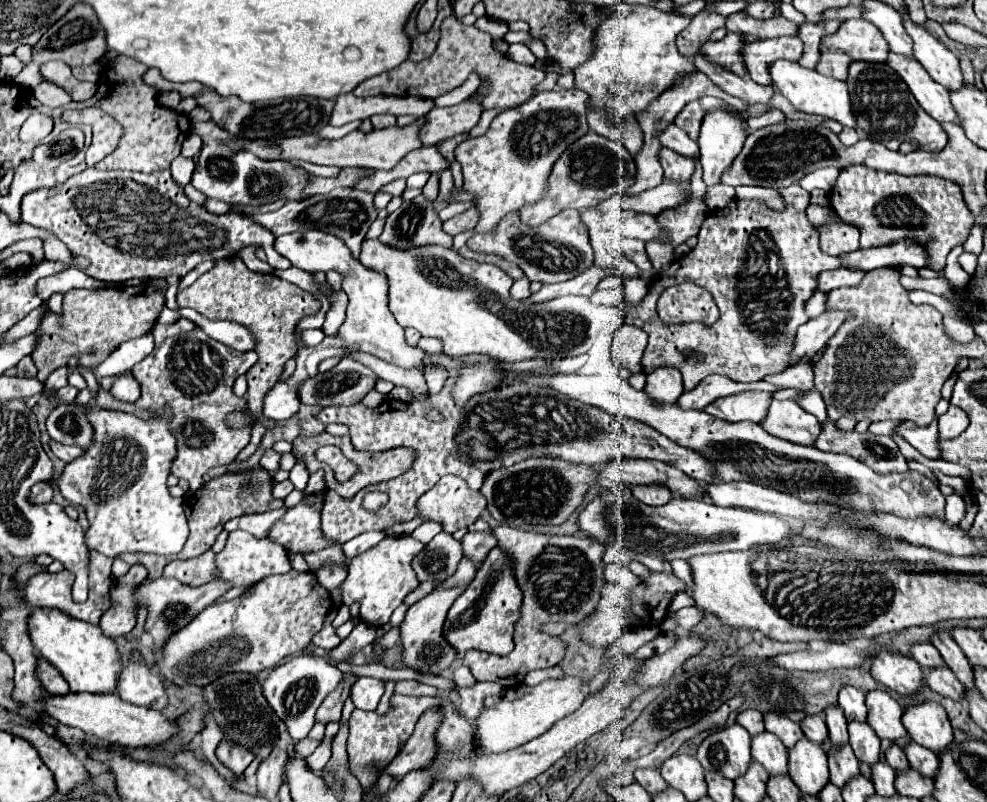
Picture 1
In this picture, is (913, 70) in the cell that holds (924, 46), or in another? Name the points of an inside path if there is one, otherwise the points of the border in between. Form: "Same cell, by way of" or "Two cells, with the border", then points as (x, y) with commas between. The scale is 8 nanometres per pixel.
Two cells, with the border (913, 55), (926, 68), (928, 74), (949, 91)

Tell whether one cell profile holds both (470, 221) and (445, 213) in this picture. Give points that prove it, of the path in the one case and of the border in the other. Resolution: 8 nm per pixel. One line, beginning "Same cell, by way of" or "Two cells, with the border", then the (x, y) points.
Two cells, with the border (443, 221), (448, 221), (450, 218), (453, 218), (454, 216), (457, 216), (458, 214), (468, 211), (472, 208)

